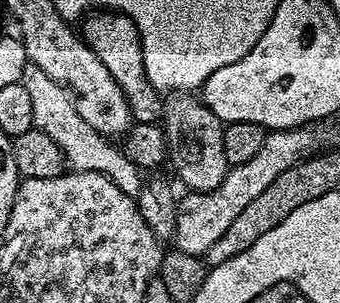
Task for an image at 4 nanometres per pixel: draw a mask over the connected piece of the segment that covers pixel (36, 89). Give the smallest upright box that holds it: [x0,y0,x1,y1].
[22,64,102,171]

